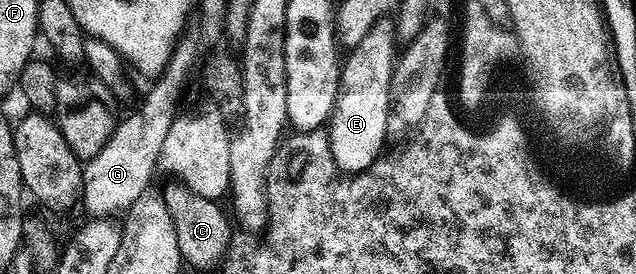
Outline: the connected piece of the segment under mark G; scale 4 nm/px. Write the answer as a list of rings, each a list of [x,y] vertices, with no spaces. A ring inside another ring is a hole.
[[[176,47],[169,59],[166,69],[154,78],[147,98],[139,105],[136,113],[120,120],[115,126],[113,135],[105,147],[93,160],[83,165],[82,204],[87,204],[91,215],[113,215],[118,211],[126,211],[131,204],[152,184],[151,176],[157,173],[161,143],[165,143],[165,135],[169,135],[169,127],[175,122],[177,110],[175,104],[179,101],[179,92],[190,71],[191,65],[197,59],[197,53],[188,47]]]

